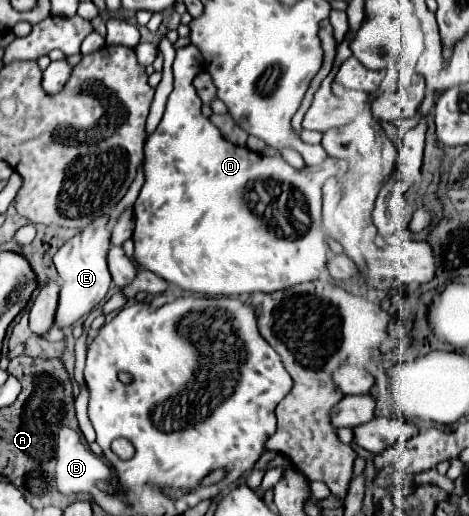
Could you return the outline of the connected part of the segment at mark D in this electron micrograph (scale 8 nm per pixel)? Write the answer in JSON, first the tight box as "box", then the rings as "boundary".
{"box":[134,46,346,296],"boundary":[[[186,46],[176,50],[176,60],[174,60],[174,90],[168,96],[168,104],[166,104],[166,112],[158,124],[158,128],[154,130],[154,134],[146,140],[146,162],[144,162],[144,176],[146,182],[140,190],[140,196],[134,204],[134,258],[136,262],[162,276],[166,282],[190,290],[190,292],[200,292],[200,294],[212,294],[212,296],[238,296],[238,294],[250,294],[250,292],[276,292],[276,290],[284,290],[288,286],[296,286],[302,282],[312,282],[316,278],[324,278],[326,276],[326,264],[328,264],[328,234],[322,228],[322,186],[328,180],[328,176],[334,176],[338,172],[340,166],[346,168],[344,160],[334,160],[328,158],[324,164],[320,166],[306,166],[302,170],[294,170],[288,162],[282,160],[282,156],[274,156],[274,158],[266,158],[260,156],[244,146],[236,146],[228,140],[224,140],[224,136],[220,134],[220,130],[200,112],[200,98],[196,96],[196,90],[192,86],[194,76],[202,70],[202,54],[200,50],[196,50],[196,46]]]}

